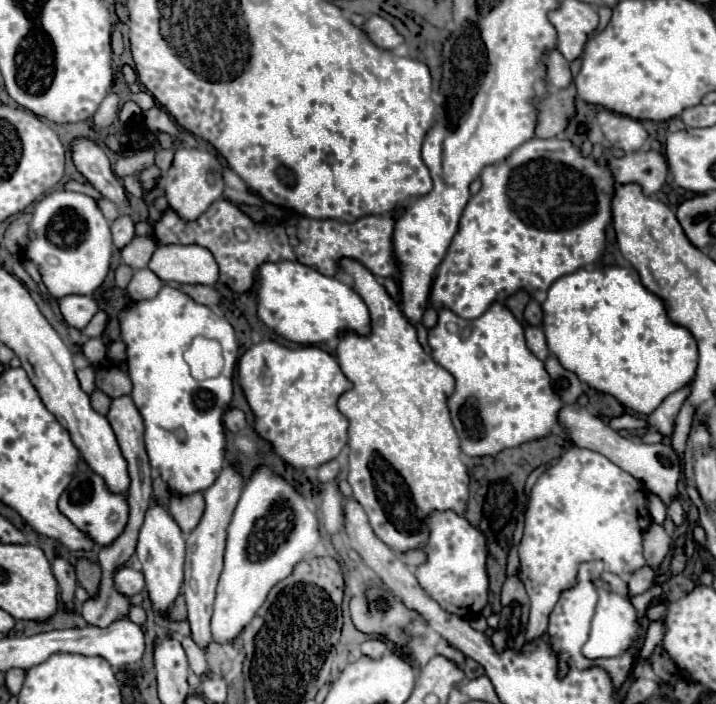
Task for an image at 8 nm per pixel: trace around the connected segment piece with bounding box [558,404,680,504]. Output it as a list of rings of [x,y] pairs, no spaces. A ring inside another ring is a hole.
[[[578,404],[562,406],[562,410],[558,412],[558,424],[564,430],[566,438],[572,440],[576,446],[604,454],[614,464],[618,464],[622,470],[642,480],[644,486],[650,492],[658,494],[666,504],[678,496],[676,484],[680,480],[680,460],[678,456],[674,456],[674,450],[670,444],[642,444],[638,440],[628,440],[620,436],[616,430],[612,430],[608,424],[604,424],[590,408],[584,408]]]

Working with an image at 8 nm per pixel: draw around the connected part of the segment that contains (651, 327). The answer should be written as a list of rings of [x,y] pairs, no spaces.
[[[602,266],[602,268],[580,268],[572,274],[564,274],[548,290],[542,302],[544,310],[544,334],[550,352],[560,364],[574,372],[582,382],[598,392],[612,394],[620,404],[640,414],[652,414],[662,400],[684,388],[694,380],[698,364],[698,348],[692,334],[670,322],[664,302],[648,292],[634,268]]]

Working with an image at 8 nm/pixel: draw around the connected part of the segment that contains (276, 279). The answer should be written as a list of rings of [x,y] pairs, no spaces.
[[[278,260],[278,262],[266,262],[258,268],[258,318],[270,326],[276,334],[284,336],[286,340],[292,340],[296,344],[320,344],[330,338],[340,336],[344,330],[352,330],[358,334],[370,332],[370,314],[364,304],[364,300],[344,282],[324,276],[318,270],[290,262],[290,260]]]

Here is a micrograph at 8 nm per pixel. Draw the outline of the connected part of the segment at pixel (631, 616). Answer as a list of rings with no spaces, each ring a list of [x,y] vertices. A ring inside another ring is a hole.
[[[594,580],[594,586],[598,590],[598,608],[592,620],[592,630],[590,630],[590,638],[582,648],[582,654],[588,660],[598,660],[598,658],[614,658],[614,656],[622,656],[630,646],[636,644],[638,634],[640,634],[640,622],[636,618],[636,608],[632,606],[630,600],[626,600],[620,594],[614,594],[604,580]]]

